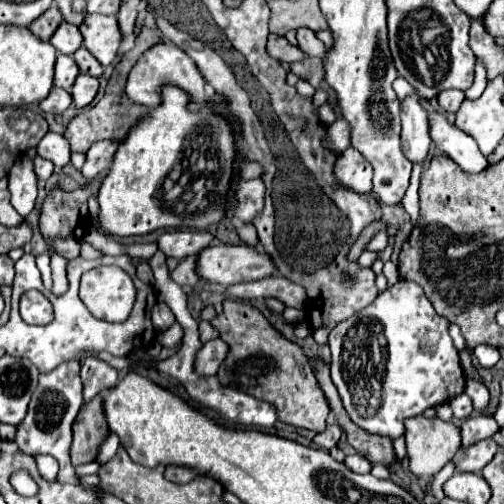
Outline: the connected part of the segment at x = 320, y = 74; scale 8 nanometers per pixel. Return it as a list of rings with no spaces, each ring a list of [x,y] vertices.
[[[307,57],[303,61],[297,61],[291,65],[293,73],[299,75],[301,79],[309,81],[313,87],[319,87],[323,83],[323,77],[325,77],[325,71],[321,67],[323,59],[313,59],[313,57]]]

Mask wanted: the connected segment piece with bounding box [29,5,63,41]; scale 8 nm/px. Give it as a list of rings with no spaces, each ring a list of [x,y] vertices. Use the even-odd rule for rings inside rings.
[[[51,5],[39,19],[35,19],[31,25],[29,25],[29,31],[33,35],[37,35],[41,41],[49,41],[51,35],[57,31],[57,27],[61,25],[63,21],[63,15],[61,11],[57,9],[57,5]]]

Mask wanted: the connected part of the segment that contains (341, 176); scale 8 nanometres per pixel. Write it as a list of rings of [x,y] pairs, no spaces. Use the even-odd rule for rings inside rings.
[[[353,147],[345,149],[335,163],[335,177],[349,189],[357,193],[371,193],[373,167],[371,163]]]

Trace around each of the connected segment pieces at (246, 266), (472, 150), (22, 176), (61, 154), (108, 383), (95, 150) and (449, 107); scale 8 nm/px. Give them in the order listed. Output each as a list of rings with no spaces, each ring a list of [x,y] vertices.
[[[211,245],[197,255],[195,273],[209,283],[233,285],[257,281],[273,275],[275,265],[269,255],[249,245]]]
[[[429,109],[429,123],[433,143],[443,153],[447,153],[463,171],[479,173],[489,165],[485,155],[479,151],[475,139],[449,123],[445,113],[433,113],[433,109]]]
[[[23,155],[15,161],[13,169],[9,171],[9,191],[11,205],[19,215],[25,217],[35,207],[37,199],[37,175],[33,175],[33,157]]]
[[[49,131],[37,145],[37,155],[53,161],[57,167],[63,167],[69,163],[69,143],[63,135]]]
[[[97,357],[85,359],[81,365],[81,381],[83,381],[83,399],[91,401],[97,393],[105,391],[105,387],[113,387],[117,383],[117,371]]]
[[[99,141],[87,151],[87,161],[83,165],[83,175],[87,179],[93,179],[97,175],[103,175],[113,161],[113,155],[117,151],[117,141]]]
[[[449,89],[449,91],[443,91],[443,93],[437,95],[439,105],[441,105],[447,113],[455,113],[455,111],[461,107],[463,99],[465,99],[465,95],[463,95],[461,91],[455,91],[455,89]]]

